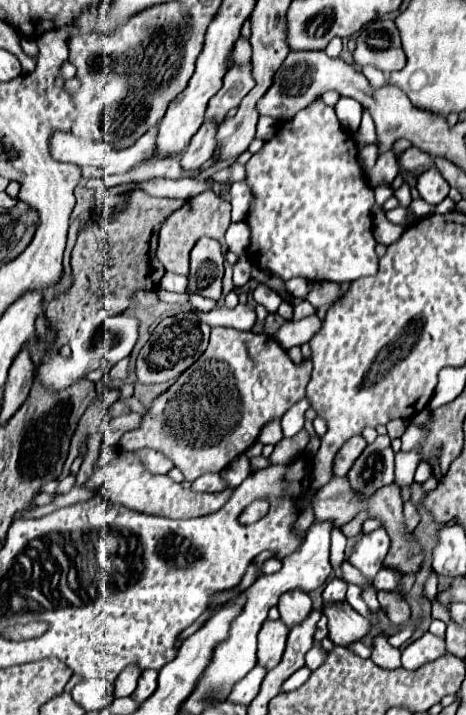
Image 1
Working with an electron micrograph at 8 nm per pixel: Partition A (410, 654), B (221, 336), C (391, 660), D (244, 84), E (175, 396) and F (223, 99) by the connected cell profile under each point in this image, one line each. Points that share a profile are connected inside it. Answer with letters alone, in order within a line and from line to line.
A
B E
C
D F

